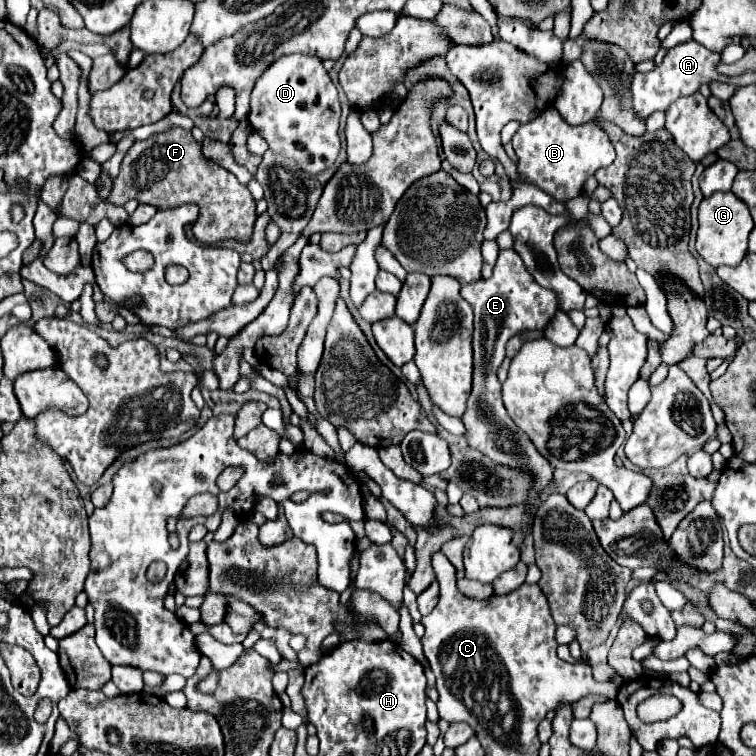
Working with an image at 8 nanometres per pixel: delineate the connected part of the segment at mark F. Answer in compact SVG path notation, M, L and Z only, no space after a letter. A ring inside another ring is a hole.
M171 127L169 131L151 135L145 141L135 141L127 151L107 201L113 205L125 205L129 199L149 203L157 209L197 203L199 217L192 231L201 243L202 237L207 239L207 243L217 243L221 239L247 241L257 219L255 201L249 189L241 185L231 171L223 169L213 159L207 159L201 151L201 143L193 139L191 131L181 127Z

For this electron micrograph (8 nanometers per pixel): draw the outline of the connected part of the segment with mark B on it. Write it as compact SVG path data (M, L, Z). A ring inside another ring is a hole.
M549 107L549 109L545 109L543 113L539 113L533 121L529 121L529 123L525 123L525 125L521 125L519 129L517 129L517 133L513 135L513 149L515 149L515 153L517 153L517 173L519 173L519 181L513 181L513 183L519 183L519 185L535 185L535 187L539 187L539 189L543 189L545 193L549 193L551 197L555 197L559 203L567 203L569 199L573 199L573 197L579 197L581 193L583 193L583 185L585 185L585 181L597 171L597 169L601 169L601 167L607 167L607 165L611 165L613 163L613 159L615 159L615 149L613 149L613 143L609 141L609 137L607 137L607 133L601 129L601 125L597 125L599 121L597 119L593 119L593 121L589 121L589 123L583 123L583 125L577 125L577 127L569 127L563 119L561 119L561 115L557 113L557 109L555 107Z

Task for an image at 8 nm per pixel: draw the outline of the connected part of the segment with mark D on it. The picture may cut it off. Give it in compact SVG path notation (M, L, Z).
M293 53L275 59L255 81L247 121L267 141L269 151L293 159L305 173L319 175L339 157L339 117L337 89L323 63L313 55Z

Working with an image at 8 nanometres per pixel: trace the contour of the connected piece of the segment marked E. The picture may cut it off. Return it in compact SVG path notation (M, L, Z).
M501 249L489 279L479 279L475 283L461 285L461 297L473 307L475 313L475 331L473 331L473 391L467 401L467 411L461 421L467 429L469 447L481 451L497 465L505 465L523 473L533 475L533 489L525 501L527 511L535 507L541 493L553 481L553 467L549 461L535 449L523 429L519 429L509 417L503 399L501 383L497 379L497 369L505 359L505 343L519 331L545 329L547 323L557 313L557 297L549 289L541 289L533 275L525 269L519 253L515 249Z

